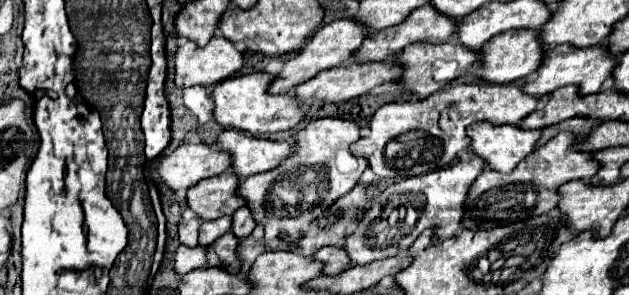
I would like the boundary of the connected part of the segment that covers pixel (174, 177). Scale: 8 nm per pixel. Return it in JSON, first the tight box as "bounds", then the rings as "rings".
{"bounds":[155,143,229,191],"rings":[[[183,143],[171,155],[157,161],[155,173],[159,181],[171,191],[185,191],[201,179],[215,177],[229,169],[229,157],[221,155],[215,145]]]}

